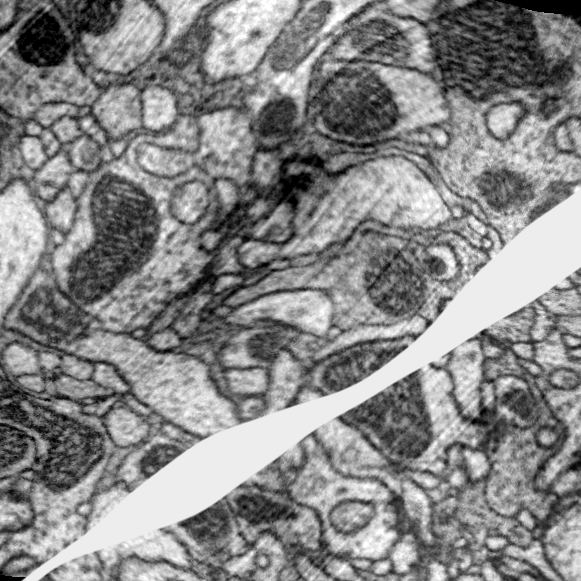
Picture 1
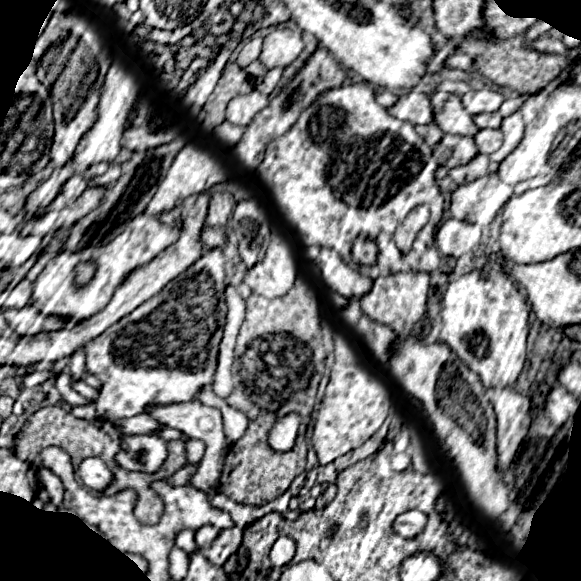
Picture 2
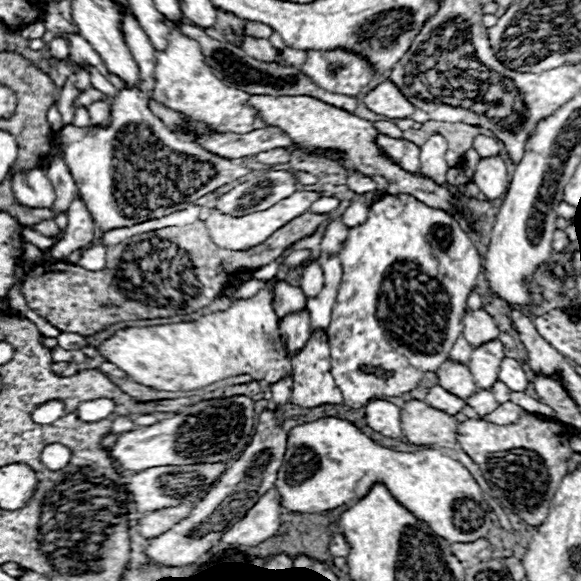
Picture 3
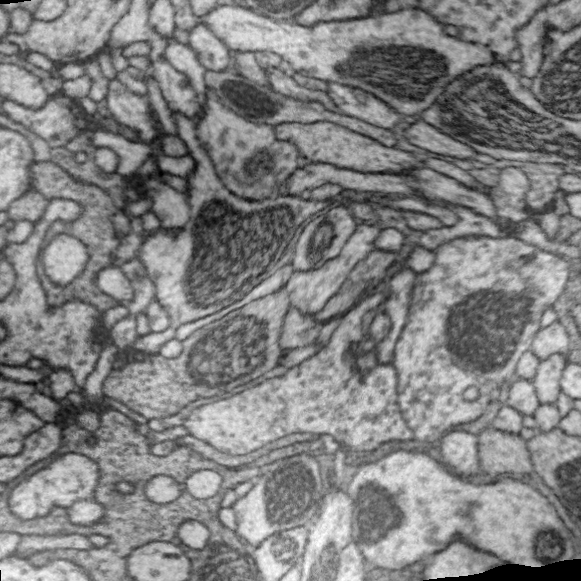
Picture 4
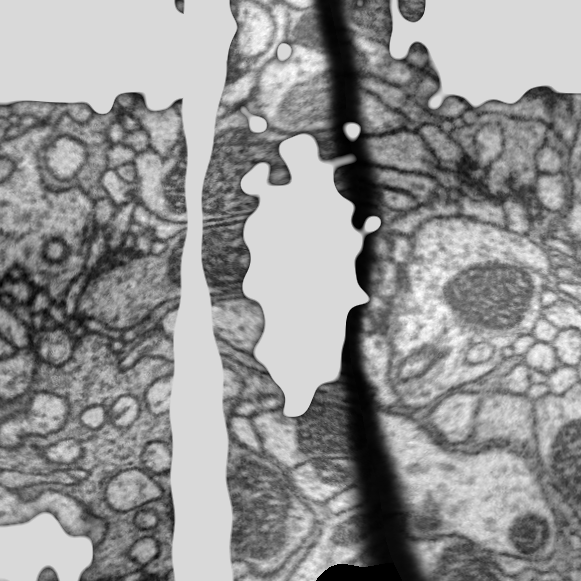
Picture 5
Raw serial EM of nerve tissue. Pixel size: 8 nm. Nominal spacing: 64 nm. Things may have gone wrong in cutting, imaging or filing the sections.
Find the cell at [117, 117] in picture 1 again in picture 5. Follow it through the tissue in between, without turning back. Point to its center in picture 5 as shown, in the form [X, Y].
[497, 418]

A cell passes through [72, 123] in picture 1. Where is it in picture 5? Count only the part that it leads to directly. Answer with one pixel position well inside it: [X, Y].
[560, 382]

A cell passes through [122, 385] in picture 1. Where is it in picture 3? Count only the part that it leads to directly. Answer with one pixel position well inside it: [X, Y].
[404, 153]

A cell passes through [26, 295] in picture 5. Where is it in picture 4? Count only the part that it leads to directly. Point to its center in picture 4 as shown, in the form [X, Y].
[26, 376]

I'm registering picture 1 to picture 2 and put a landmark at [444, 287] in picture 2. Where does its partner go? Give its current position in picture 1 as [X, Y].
[206, 95]

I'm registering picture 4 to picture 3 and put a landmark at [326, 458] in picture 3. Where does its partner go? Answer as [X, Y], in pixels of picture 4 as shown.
[397, 506]

